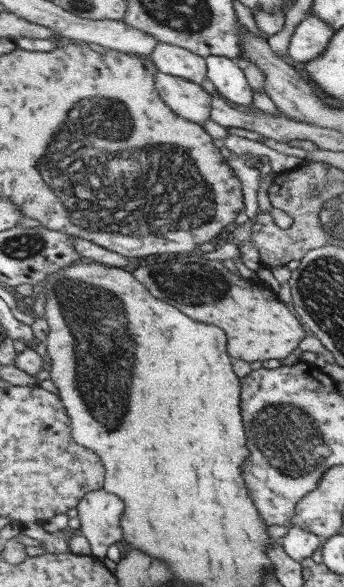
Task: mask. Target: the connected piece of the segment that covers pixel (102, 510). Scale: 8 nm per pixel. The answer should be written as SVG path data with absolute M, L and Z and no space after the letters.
M105 489L93 490L77 506L81 533L91 545L91 553L106 558L112 544L124 538L122 517L126 503Z

